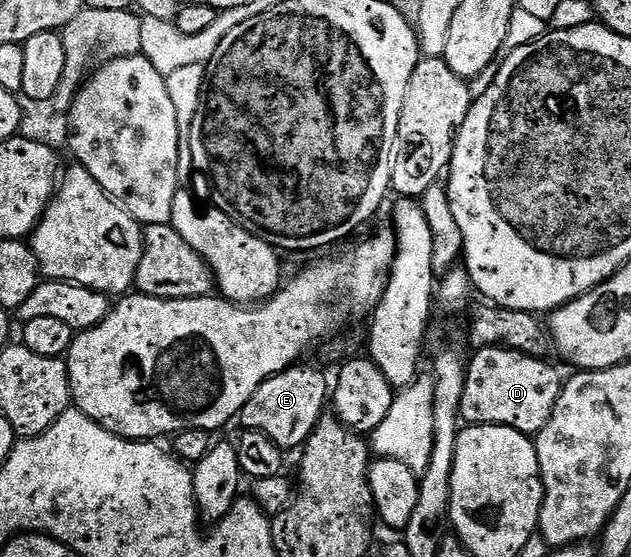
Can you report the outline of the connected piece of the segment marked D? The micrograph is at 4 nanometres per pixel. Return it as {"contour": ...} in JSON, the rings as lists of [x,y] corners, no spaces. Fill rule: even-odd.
{"contour":[[[481,347],[467,363],[465,393],[461,397],[459,414],[467,425],[484,423],[517,429],[534,437],[553,417],[553,405],[563,388],[564,380],[547,364],[546,358],[534,359],[508,347]]]}

